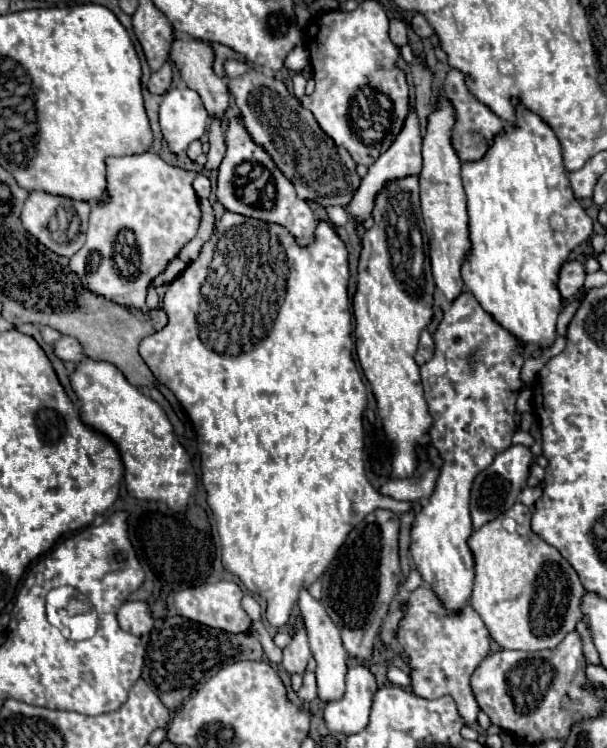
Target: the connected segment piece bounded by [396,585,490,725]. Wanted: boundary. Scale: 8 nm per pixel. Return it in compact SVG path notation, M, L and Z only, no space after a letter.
M422 585L410 593L404 605L396 641L408 657L406 665L410 669L414 695L422 699L438 699L442 695L450 695L456 701L464 723L474 725L480 707L470 689L470 675L490 651L490 635L480 615L470 605L464 605L460 611L446 609L442 599L430 587Z

